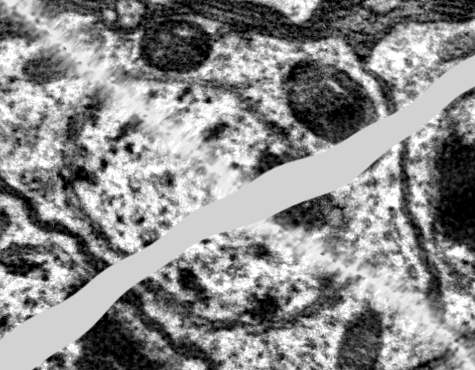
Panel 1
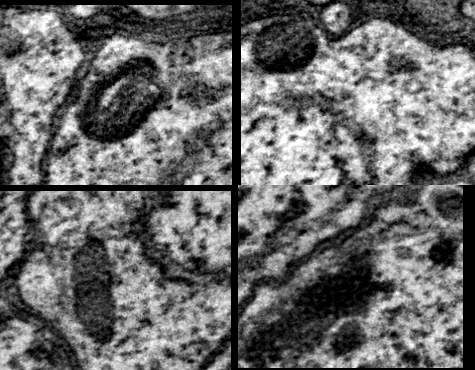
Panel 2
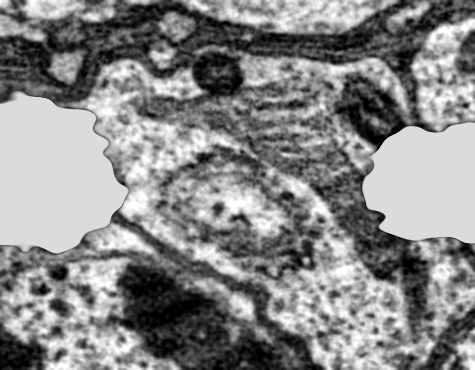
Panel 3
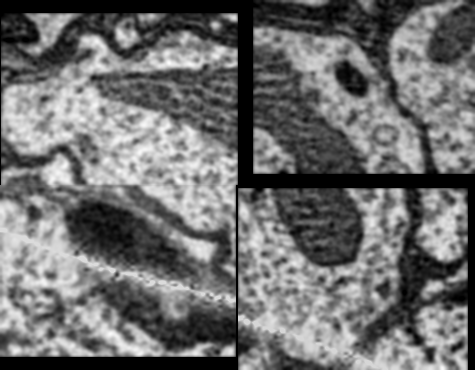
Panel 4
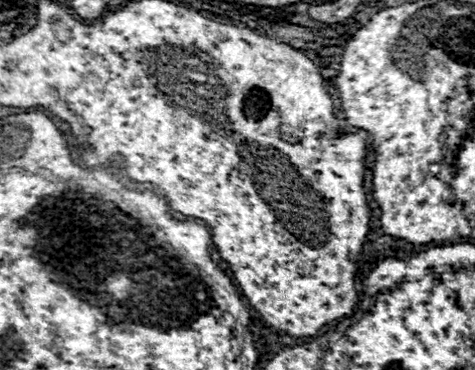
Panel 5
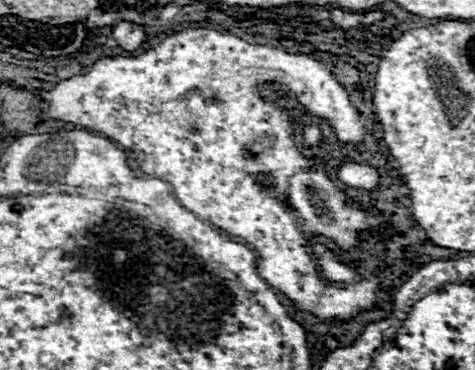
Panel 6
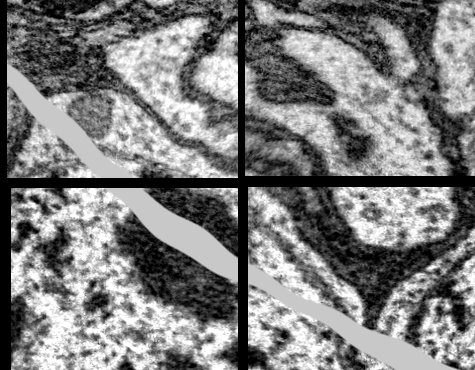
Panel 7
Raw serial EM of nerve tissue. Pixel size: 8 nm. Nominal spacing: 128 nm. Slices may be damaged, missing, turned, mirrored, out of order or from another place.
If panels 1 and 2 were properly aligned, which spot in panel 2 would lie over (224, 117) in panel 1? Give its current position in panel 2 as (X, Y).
(212, 126)

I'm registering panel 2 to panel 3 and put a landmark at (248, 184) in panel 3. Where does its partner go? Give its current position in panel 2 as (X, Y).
(264, 159)

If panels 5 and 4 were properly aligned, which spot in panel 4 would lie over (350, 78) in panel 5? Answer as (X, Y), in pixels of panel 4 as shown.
(394, 74)

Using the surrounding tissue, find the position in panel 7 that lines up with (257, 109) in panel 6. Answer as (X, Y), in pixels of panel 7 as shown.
(298, 61)

